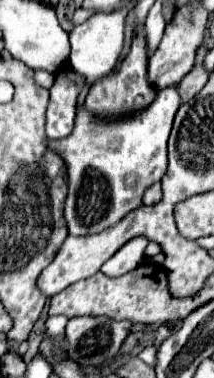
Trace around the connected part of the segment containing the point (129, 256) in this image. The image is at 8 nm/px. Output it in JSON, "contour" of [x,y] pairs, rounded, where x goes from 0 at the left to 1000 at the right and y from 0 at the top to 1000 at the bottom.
{"contour":[[[631,627],[621,638],[584,643],[509,690],[481,696],[472,722],[509,728],[509,733],[547,733],[547,728],[584,728],[603,717],[621,717],[631,706],[650,706],[650,690],[668,685],[668,664],[687,653],[696,638],[678,638],[678,627]]]}

